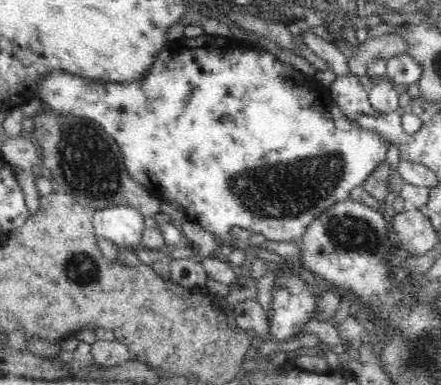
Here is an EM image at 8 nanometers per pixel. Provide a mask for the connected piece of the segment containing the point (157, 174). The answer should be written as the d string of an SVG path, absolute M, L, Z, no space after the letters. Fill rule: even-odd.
M184 33L178 41L167 42L165 46L162 46L161 52L157 53L154 63L145 71L143 78L132 81L102 82L102 80L93 80L56 69L56 71L46 73L38 81L34 96L40 98L42 103L46 102L56 115L84 117L98 123L120 147L130 178L159 200L168 199L170 203L177 203L185 211L187 221L200 225L204 231L220 238L225 248L218 248L215 255L225 258L239 270L245 262L246 253L232 248L235 245L231 233L234 227L262 234L269 241L296 242L300 240L306 233L308 225L322 213L323 209L328 209L334 203L347 199L351 189L362 186L362 183L368 179L368 175L378 165L386 164L386 152L390 147L386 140L380 138L380 134L364 131L352 121L348 121L346 113L336 109L328 88L324 87L316 78L306 79L300 71L286 67L272 53L266 53L266 50L261 50L260 55L258 53L258 50L244 47L242 41L235 41L229 36L222 37L204 33L198 37L188 38ZM244 51L252 51L254 57L244 60Z

